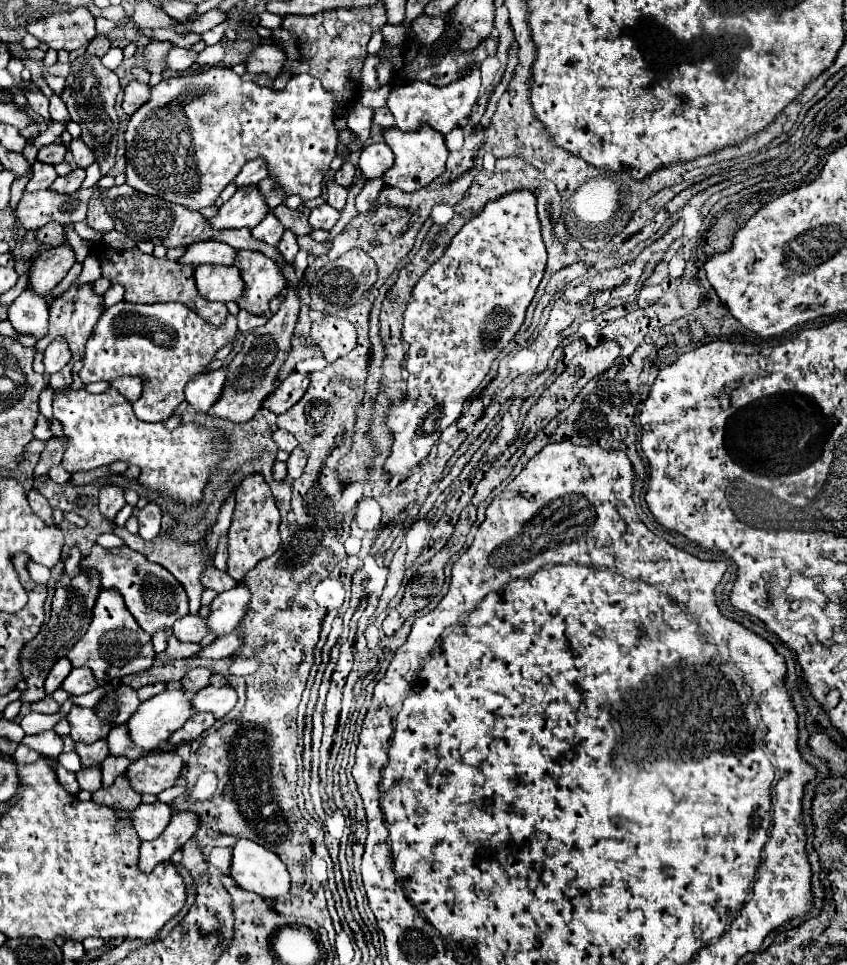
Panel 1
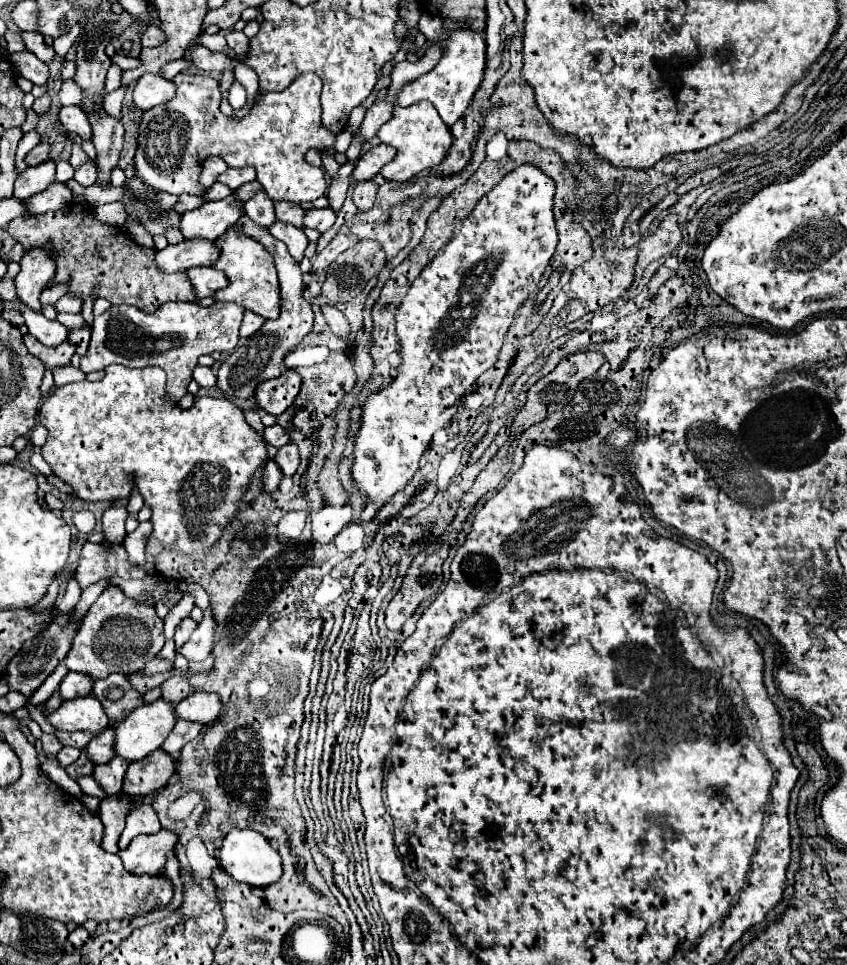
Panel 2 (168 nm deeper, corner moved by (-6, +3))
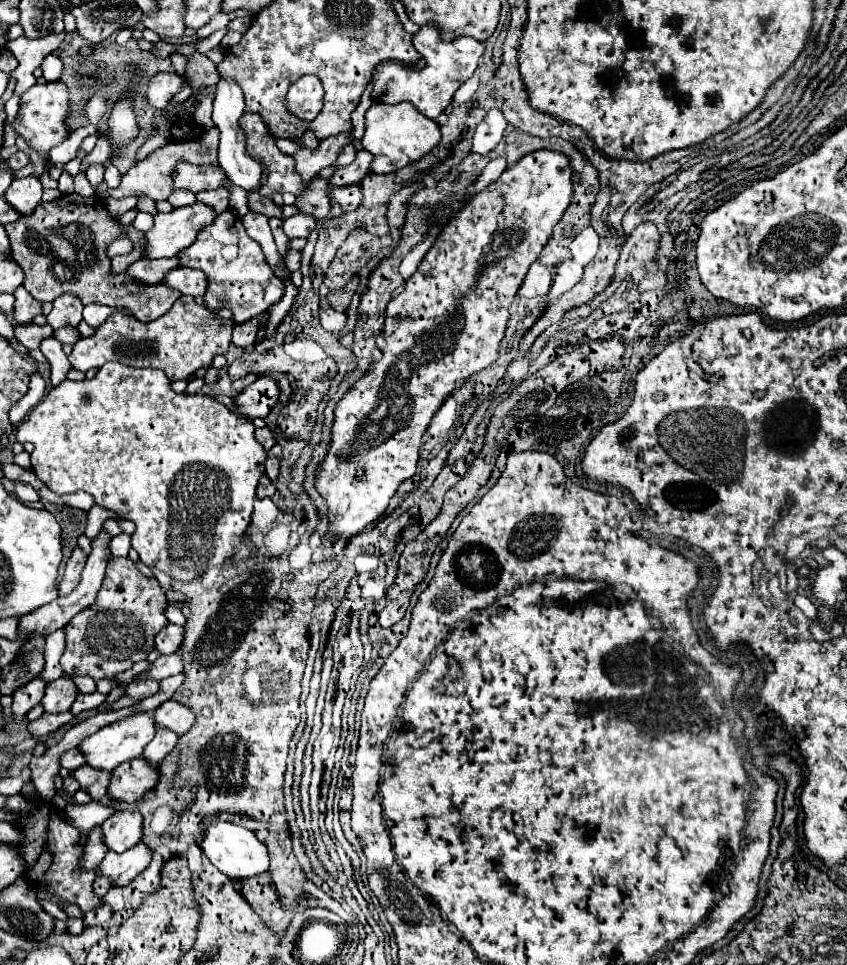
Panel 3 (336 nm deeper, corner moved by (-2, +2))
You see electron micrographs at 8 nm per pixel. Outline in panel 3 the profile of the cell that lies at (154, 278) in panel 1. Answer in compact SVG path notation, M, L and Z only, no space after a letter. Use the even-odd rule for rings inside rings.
M63 194L53 202L41 202L31 216L7 224L5 230L11 240L11 258L25 270L23 286L39 302L53 302L69 292L83 304L97 302L127 308L137 320L151 322L163 316L179 298L177 290L169 290L163 282L141 286L141 282L129 282L127 272L111 272L107 246L121 236L121 230L99 196L81 198L79 194Z

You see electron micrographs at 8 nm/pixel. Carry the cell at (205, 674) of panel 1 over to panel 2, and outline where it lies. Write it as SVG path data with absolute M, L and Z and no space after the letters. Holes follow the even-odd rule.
M181 675L169 677L165 683L159 685L159 689L161 689L161 697L165 701L173 701L173 703L181 701L185 695L189 695L193 691L193 687L189 685L189 681L185 677L181 677Z

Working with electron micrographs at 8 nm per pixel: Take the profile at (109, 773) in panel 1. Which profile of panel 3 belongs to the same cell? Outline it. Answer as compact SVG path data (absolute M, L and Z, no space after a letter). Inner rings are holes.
M85 764L77 770L73 770L71 776L81 784L81 788L85 792L89 792L89 796L93 800L101 800L107 796L107 786L109 786L109 778L111 778L111 774L107 770L93 770L93 766Z

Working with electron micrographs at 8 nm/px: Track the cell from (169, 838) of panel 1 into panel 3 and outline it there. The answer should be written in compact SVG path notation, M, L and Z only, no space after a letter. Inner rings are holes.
M143 842L135 844L123 854L109 850L103 862L99 864L99 872L109 876L115 882L115 886L127 886L129 882L133 882L133 878L137 878L137 874L141 874L141 870L145 870L145 866L149 866L151 858L153 852Z

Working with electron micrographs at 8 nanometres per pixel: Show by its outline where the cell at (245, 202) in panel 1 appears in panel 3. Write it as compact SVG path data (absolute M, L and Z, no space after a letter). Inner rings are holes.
M203 202L175 208L169 214L159 212L155 216L153 230L145 234L145 254L149 254L151 258L169 258L179 254L181 250L189 248L189 244L197 236L197 230L201 230L201 226L209 226L215 216L217 214L213 206L207 206Z

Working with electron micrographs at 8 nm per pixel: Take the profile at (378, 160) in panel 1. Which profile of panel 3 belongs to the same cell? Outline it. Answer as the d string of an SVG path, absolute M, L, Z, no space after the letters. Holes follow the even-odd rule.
M359 150L357 158L353 164L339 168L333 176L331 176L331 186L349 186L349 184L359 184L367 174L369 174L369 166L373 162L373 156L367 150Z

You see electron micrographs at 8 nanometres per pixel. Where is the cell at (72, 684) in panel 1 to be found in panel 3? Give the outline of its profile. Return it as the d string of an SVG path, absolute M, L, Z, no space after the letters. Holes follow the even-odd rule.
M61 676L61 678L47 684L41 704L47 712L63 712L63 710L71 708L77 694L79 694L79 690L77 690L75 682L67 676Z

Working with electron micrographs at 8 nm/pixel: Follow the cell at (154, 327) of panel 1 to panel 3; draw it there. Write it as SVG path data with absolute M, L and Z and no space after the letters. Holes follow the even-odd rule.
M181 296L167 314L149 324L143 324L121 310L113 312L93 336L81 338L73 346L69 362L73 368L87 372L89 368L101 368L105 362L115 360L135 368L159 368L171 382L187 380L201 366L211 366L213 356L227 352L233 326L233 318L223 318L203 304L197 304L193 298Z

